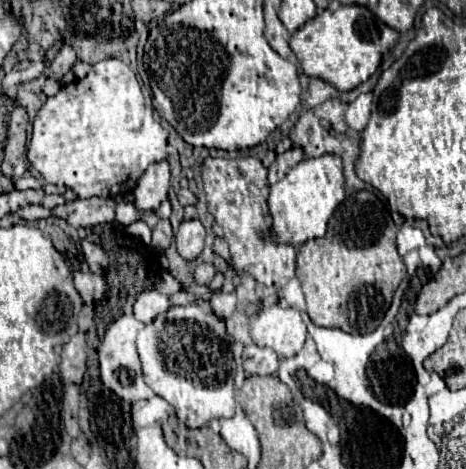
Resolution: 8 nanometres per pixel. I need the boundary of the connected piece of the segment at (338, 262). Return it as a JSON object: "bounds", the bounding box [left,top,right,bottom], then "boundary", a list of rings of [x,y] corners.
{"bounds":[297,191,405,335],"boundary":[[[357,191],[357,193],[351,193],[335,209],[325,237],[311,239],[299,247],[297,279],[301,281],[301,287],[307,299],[307,313],[313,325],[341,329],[351,335],[365,335],[379,327],[385,311],[391,305],[393,293],[397,291],[399,283],[405,277],[405,265],[397,253],[395,235],[397,235],[397,227],[391,219],[389,207],[375,193]]]}

